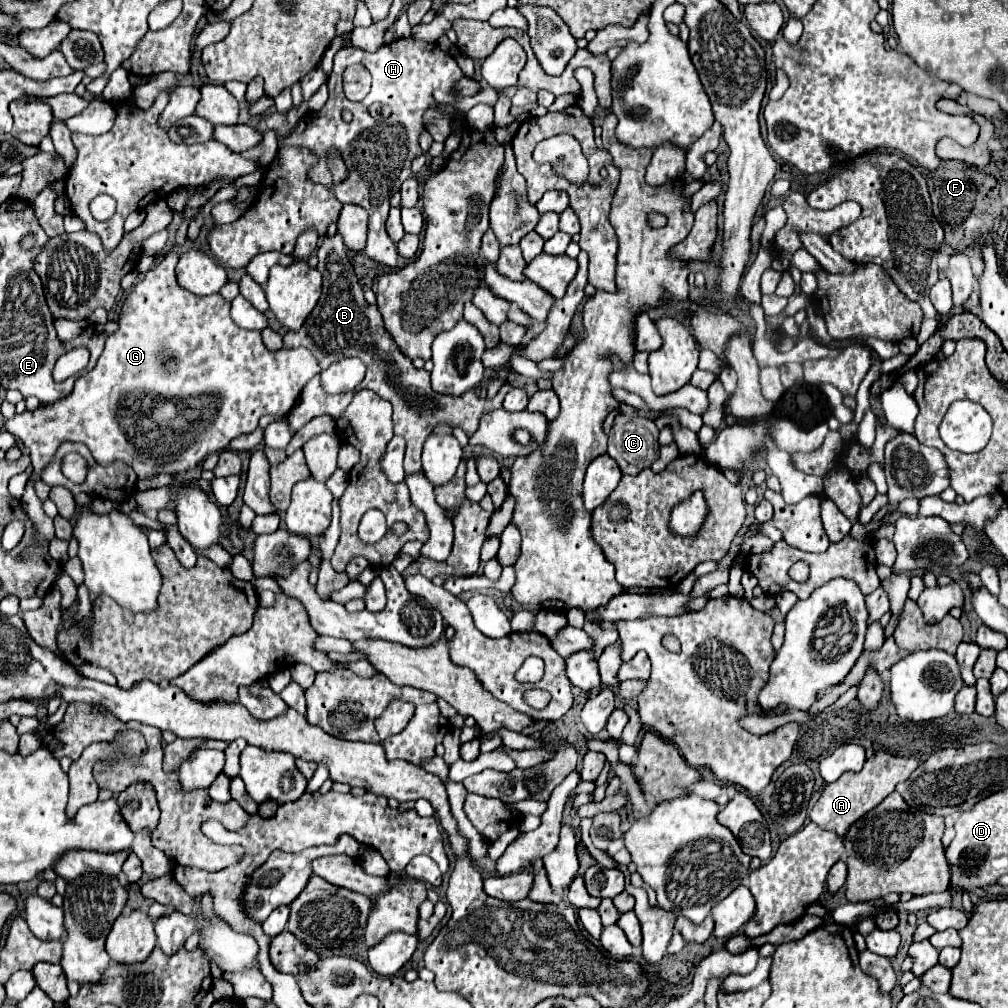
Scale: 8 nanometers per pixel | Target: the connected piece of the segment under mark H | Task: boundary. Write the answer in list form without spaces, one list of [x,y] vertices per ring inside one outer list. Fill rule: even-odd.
[[[399,38],[391,44],[381,46],[377,52],[365,52],[361,48],[349,46],[337,52],[333,74],[329,76],[329,100],[327,104],[317,110],[309,112],[305,120],[301,122],[301,132],[293,132],[289,138],[289,144],[307,146],[313,148],[321,156],[321,164],[309,172],[313,180],[325,186],[333,186],[333,174],[327,166],[327,154],[331,148],[335,148],[345,166],[347,166],[347,178],[335,186],[335,196],[343,204],[359,204],[369,212],[369,238],[365,246],[365,254],[373,258],[375,262],[381,262],[389,268],[397,266],[397,246],[385,232],[385,220],[391,208],[391,196],[399,192],[401,184],[413,174],[411,162],[423,154],[419,146],[419,136],[423,130],[427,130],[427,124],[423,122],[423,114],[429,108],[435,108],[447,116],[455,114],[455,106],[441,104],[433,98],[435,90],[441,90],[453,98],[459,96],[455,86],[463,78],[463,72],[459,70],[459,64],[455,58],[439,48],[437,42],[425,42],[415,38]],[[361,62],[371,74],[373,74],[373,86],[365,100],[351,102],[345,98],[341,74],[347,66]],[[373,102],[381,102],[391,108],[391,116],[385,120],[375,120],[369,114],[369,106]],[[349,108],[353,112],[353,120],[345,122],[341,118],[341,110]]]

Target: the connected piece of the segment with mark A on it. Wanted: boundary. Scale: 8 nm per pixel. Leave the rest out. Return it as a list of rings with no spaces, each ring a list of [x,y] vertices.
[[[875,752],[871,758],[867,758],[865,766],[861,772],[845,772],[841,774],[839,780],[831,782],[825,786],[821,798],[815,802],[815,806],[809,812],[809,818],[825,828],[835,832],[841,840],[845,838],[845,834],[849,832],[849,828],[861,818],[865,816],[865,812],[873,810],[877,804],[881,804],[899,782],[905,782],[911,772],[919,766],[917,758],[903,758],[903,756],[893,756],[887,752]]]

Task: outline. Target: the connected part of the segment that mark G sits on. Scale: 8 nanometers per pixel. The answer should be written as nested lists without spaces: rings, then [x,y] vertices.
[[[167,252],[165,258],[135,284],[133,292],[123,302],[119,330],[107,338],[95,368],[77,378],[69,396],[49,406],[39,404],[35,412],[25,410],[5,422],[5,430],[29,448],[33,460],[33,474],[25,486],[21,506],[31,518],[37,536],[33,536],[33,544],[25,548],[25,558],[31,558],[43,542],[49,544],[55,538],[53,520],[43,512],[43,502],[35,494],[33,484],[41,478],[43,468],[55,458],[63,442],[83,442],[97,464],[123,462],[135,470],[139,480],[149,480],[161,472],[175,474],[193,470],[209,454],[223,452],[231,438],[253,432],[263,414],[287,416],[305,384],[319,374],[317,360],[313,360],[307,348],[281,348],[271,352],[265,348],[257,330],[245,330],[233,324],[229,316],[231,304],[225,298],[219,294],[197,296],[183,290],[175,278],[177,258],[175,252]]]

